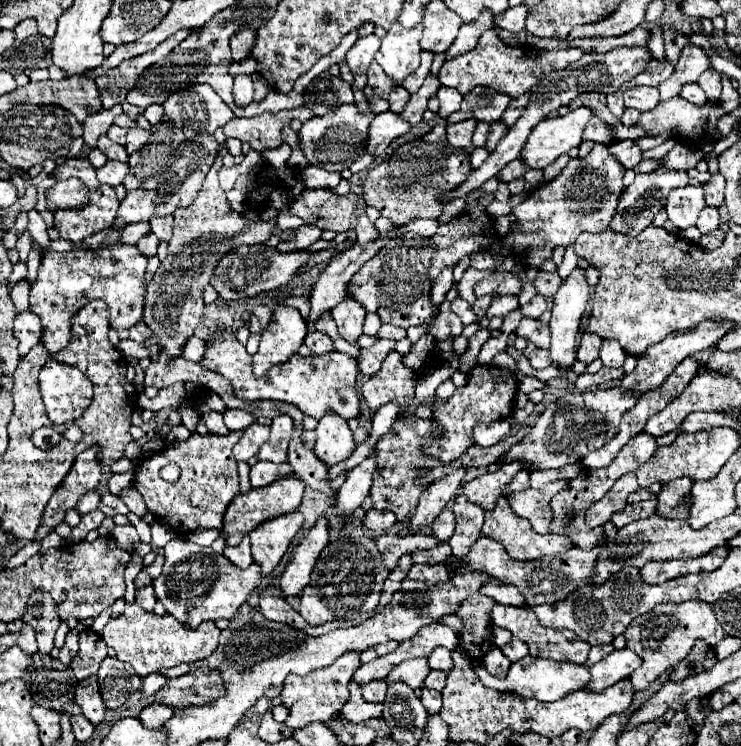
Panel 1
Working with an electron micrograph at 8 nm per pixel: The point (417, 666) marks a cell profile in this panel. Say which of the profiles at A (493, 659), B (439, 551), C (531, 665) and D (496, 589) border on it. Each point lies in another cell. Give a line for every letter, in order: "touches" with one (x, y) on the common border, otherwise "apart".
A: apart
B: apart
C: apart
D: apart

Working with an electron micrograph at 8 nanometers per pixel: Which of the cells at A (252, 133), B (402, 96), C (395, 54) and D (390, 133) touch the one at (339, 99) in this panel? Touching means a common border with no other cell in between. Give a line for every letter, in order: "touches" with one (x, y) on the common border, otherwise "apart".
A: touches (309, 108)
B: apart
C: apart
D: apart

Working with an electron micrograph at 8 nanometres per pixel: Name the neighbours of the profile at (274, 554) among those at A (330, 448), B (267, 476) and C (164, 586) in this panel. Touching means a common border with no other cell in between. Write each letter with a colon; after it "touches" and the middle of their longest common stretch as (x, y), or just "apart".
A: apart
B: apart
C: touches (259, 566)

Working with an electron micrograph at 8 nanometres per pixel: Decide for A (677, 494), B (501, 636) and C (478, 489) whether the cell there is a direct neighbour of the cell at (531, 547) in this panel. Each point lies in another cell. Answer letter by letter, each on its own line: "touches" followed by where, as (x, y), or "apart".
A: apart
B: apart
C: touches (495, 505)

